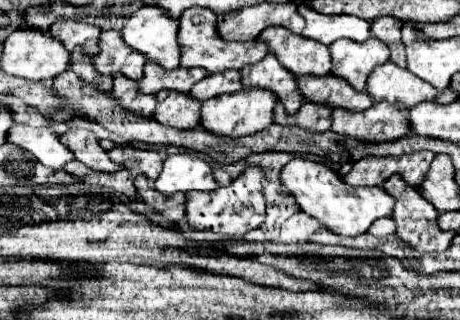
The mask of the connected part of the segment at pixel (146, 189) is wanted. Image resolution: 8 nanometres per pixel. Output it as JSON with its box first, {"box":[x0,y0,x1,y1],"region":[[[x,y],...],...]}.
{"box":[133,176,185,224],"region":[[[135,176],[133,180],[137,194],[145,204],[149,204],[155,212],[163,214],[171,224],[179,222],[185,218],[185,194],[175,194],[175,196],[163,196],[159,194],[153,184],[145,176]]]}

